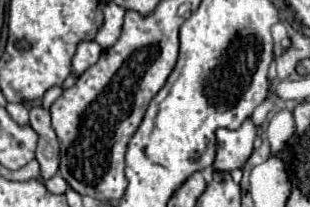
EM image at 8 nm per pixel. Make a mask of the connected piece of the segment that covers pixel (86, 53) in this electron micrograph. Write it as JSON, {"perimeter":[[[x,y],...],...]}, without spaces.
{"perimeter":[[[81,42],[77,46],[75,56],[73,56],[73,64],[71,64],[73,66],[73,74],[81,76],[85,72],[85,68],[93,66],[99,60],[101,52],[103,50],[101,50],[101,46],[97,42]]]}

